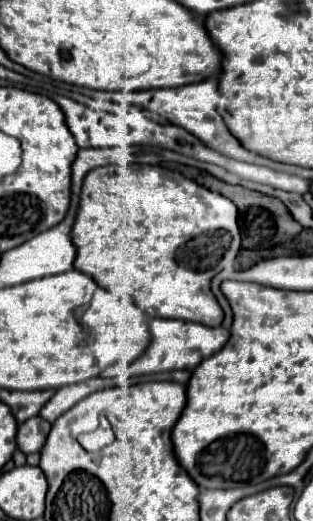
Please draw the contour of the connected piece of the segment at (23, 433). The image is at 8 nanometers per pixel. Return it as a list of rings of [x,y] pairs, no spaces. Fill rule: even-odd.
[[[34,416],[26,422],[22,422],[18,426],[16,432],[16,444],[24,454],[32,454],[32,452],[40,452],[40,448],[44,446],[48,432],[50,432],[50,422],[46,422],[40,416]]]

